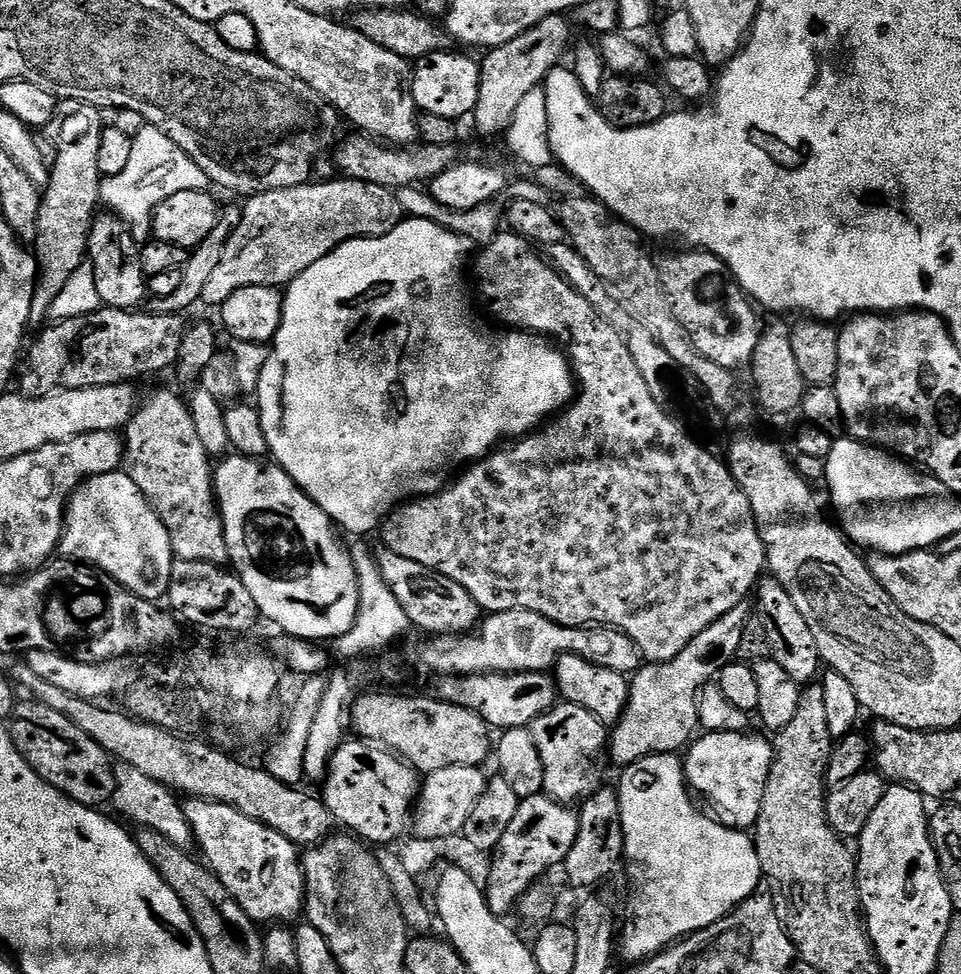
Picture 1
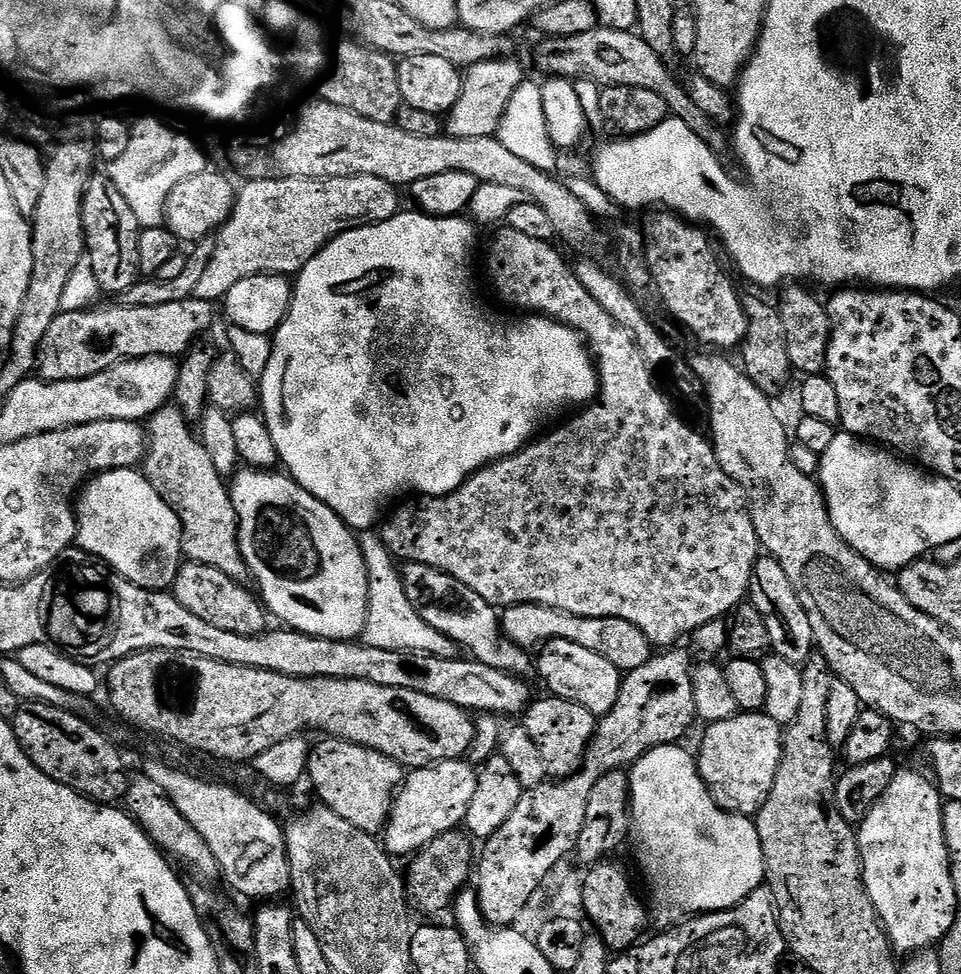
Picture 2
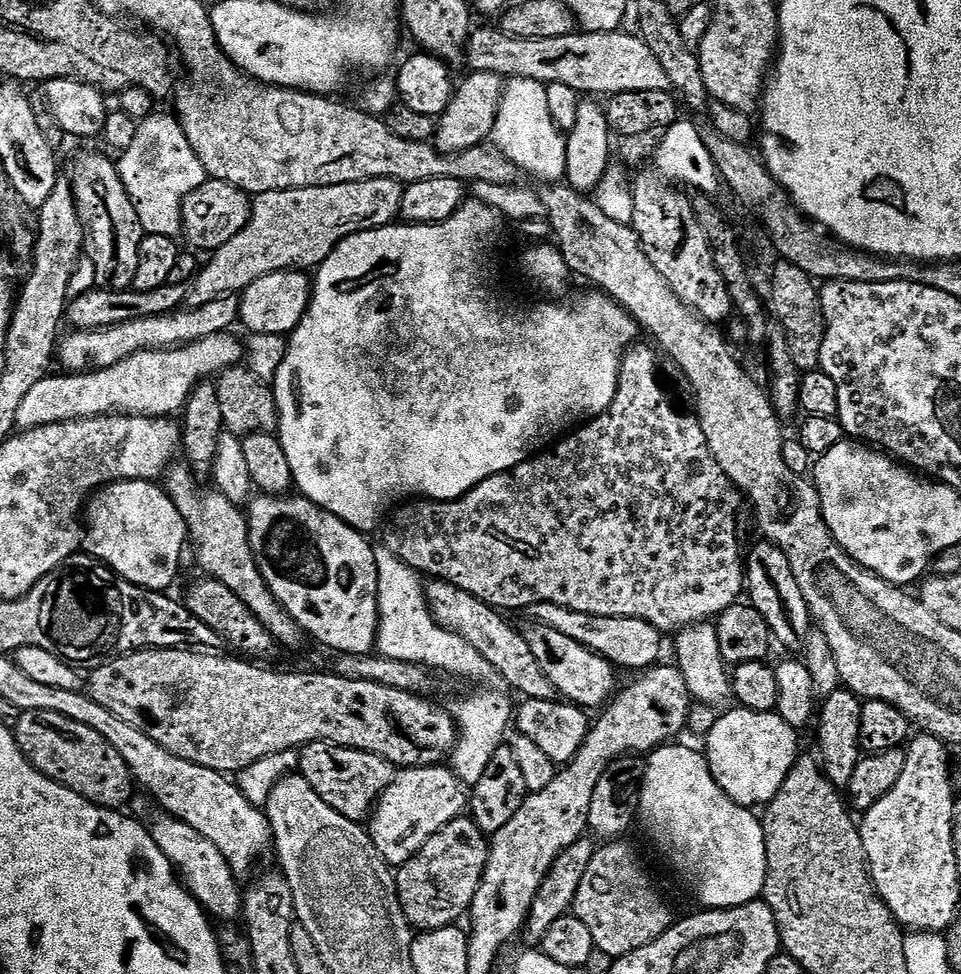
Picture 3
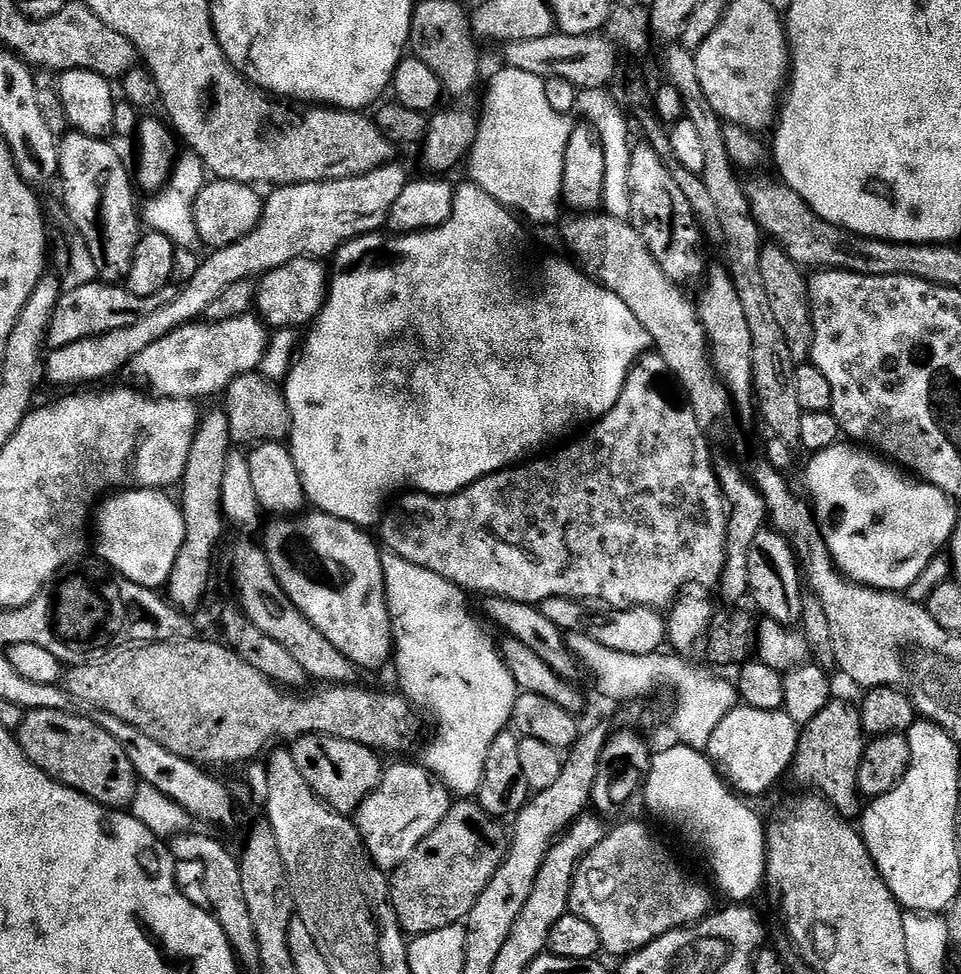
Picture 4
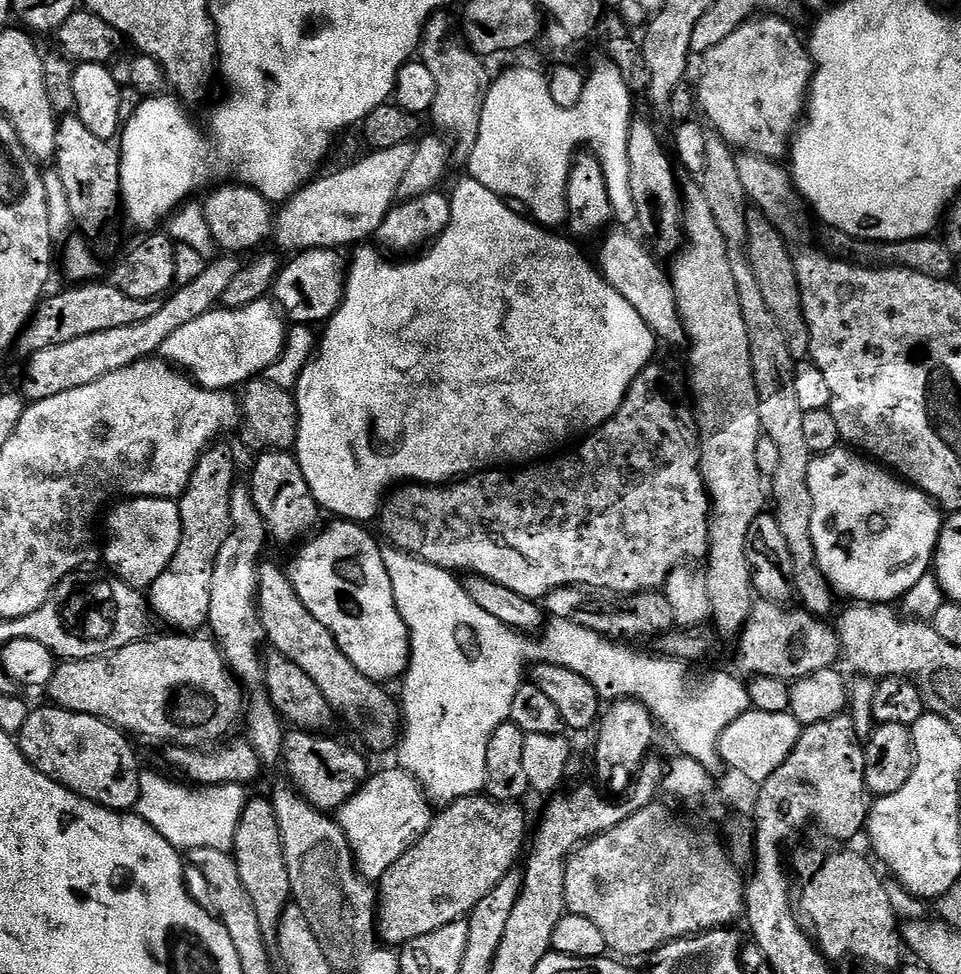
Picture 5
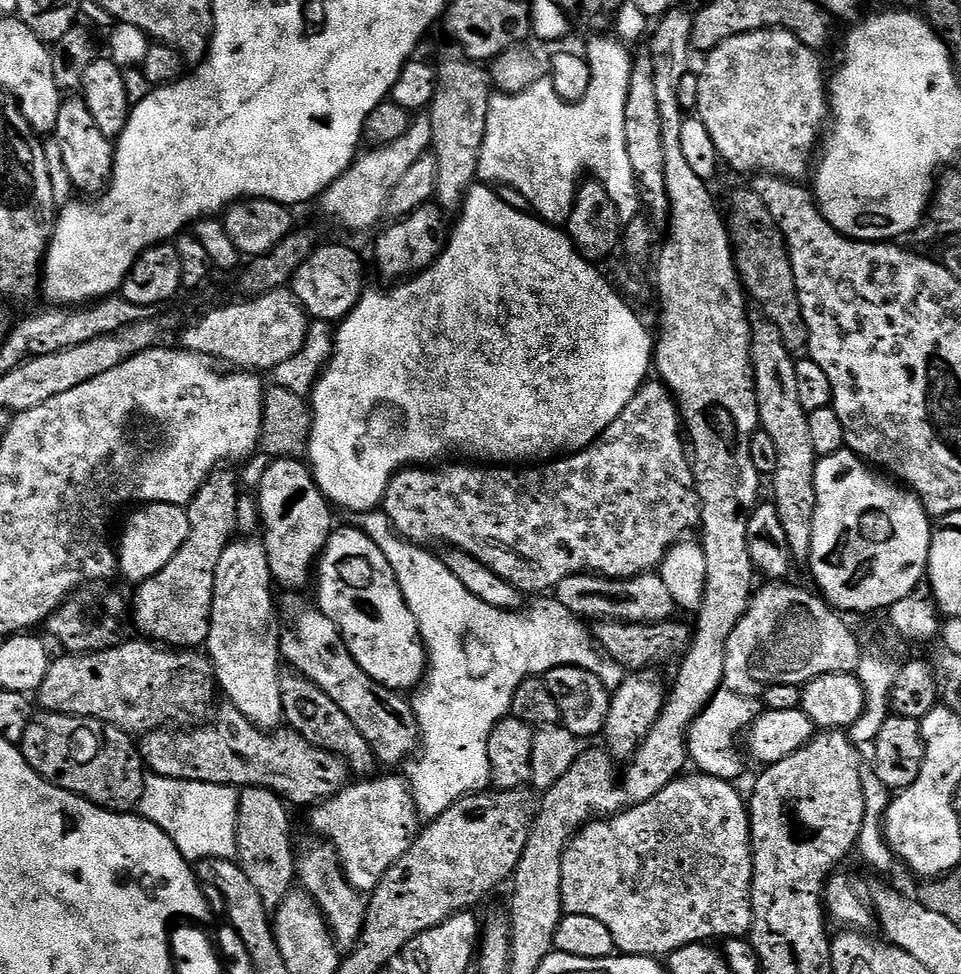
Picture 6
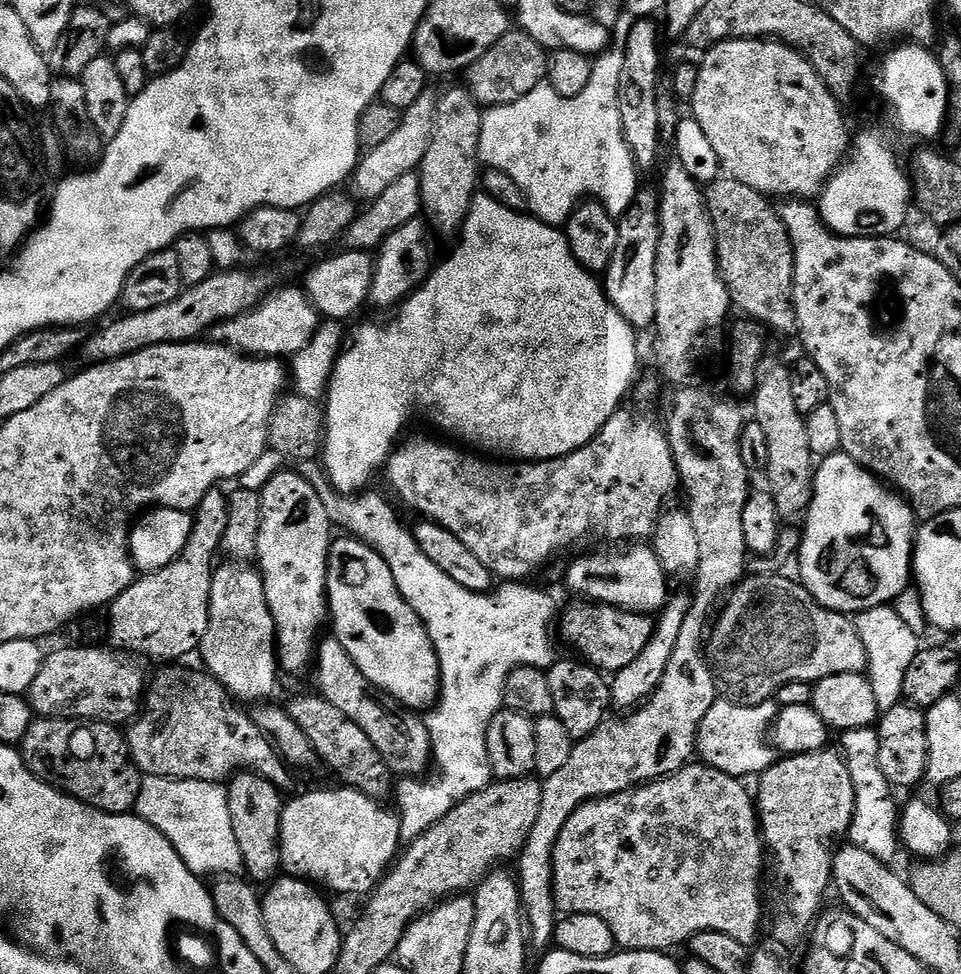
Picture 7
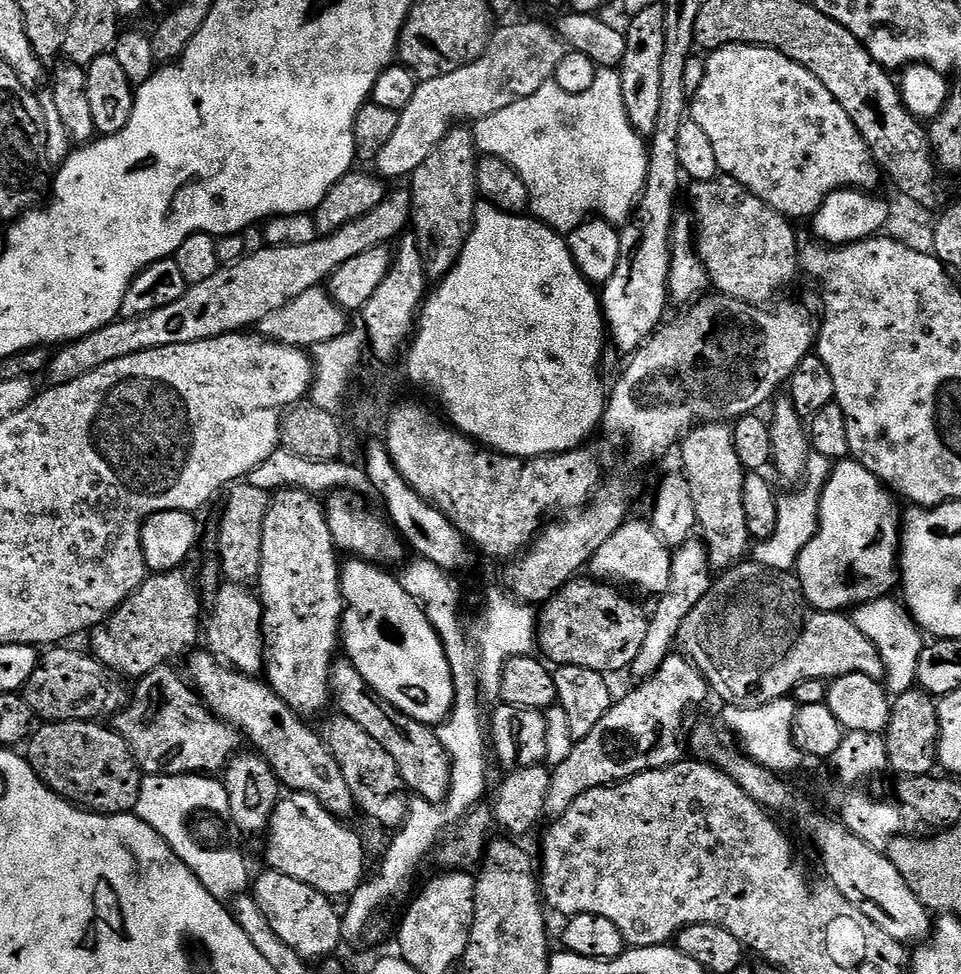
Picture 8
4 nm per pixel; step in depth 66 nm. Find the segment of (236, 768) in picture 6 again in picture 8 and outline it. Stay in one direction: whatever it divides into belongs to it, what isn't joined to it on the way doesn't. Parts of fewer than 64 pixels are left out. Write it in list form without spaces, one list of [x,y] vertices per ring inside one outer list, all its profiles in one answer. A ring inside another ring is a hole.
[[[165,666],[135,681],[128,705],[114,717],[114,727],[126,746],[130,746],[141,773],[149,776],[223,773],[232,757],[241,751],[241,733],[213,714],[195,687],[174,669]]]

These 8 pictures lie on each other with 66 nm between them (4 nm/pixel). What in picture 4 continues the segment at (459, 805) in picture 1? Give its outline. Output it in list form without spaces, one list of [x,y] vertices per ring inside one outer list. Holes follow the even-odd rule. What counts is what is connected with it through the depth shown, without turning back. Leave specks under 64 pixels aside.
[[[396,764],[383,769],[380,784],[365,798],[354,814],[366,850],[378,868],[393,870],[410,857],[422,842],[442,822],[454,800],[449,790],[427,768],[416,764]]]

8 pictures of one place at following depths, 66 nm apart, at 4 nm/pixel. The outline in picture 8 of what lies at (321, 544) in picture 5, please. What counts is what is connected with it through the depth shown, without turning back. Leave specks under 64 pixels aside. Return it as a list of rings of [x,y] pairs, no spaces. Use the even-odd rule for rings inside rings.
[[[348,558],[343,561],[340,570],[340,589],[344,595],[344,619],[342,621],[342,648],[347,659],[352,661],[352,665],[358,670],[358,674],[362,674],[362,678],[366,678],[366,682],[370,682],[370,686],[378,694],[382,694],[382,698],[386,698],[386,702],[390,702],[398,710],[402,710],[402,714],[406,714],[410,718],[414,718],[418,722],[429,726],[439,726],[448,719],[448,715],[456,706],[456,686],[452,677],[452,667],[448,661],[448,655],[444,649],[444,643],[440,640],[440,636],[436,632],[434,626],[430,622],[428,615],[420,608],[420,603],[414,598],[410,598],[410,594],[406,594],[406,590],[400,585],[399,579],[395,575],[391,576],[391,571],[385,570],[381,565],[372,564],[369,560],[357,560]]]

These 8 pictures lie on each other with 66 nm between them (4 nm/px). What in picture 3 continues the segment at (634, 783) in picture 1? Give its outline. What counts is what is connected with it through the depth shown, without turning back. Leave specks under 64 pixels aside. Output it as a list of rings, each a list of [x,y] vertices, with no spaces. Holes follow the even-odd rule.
[[[669,742],[659,748],[656,749],[655,752],[649,752],[647,753],[646,760],[648,760],[648,765],[643,765],[642,768],[642,779],[639,781],[638,785],[638,797],[640,796],[640,816],[638,812],[638,820],[642,823],[644,823],[644,828],[646,831],[648,831],[648,836],[650,839],[653,840],[654,843],[656,843],[656,848],[658,851],[661,852],[662,855],[665,856],[666,859],[669,860],[670,863],[672,863],[672,868],[676,872],[680,872],[680,876],[682,879],[685,880],[686,883],[689,884],[690,887],[692,887],[692,892],[694,895],[697,896],[698,899],[701,900],[703,907],[705,909],[711,910],[713,908],[737,908],[738,906],[742,906],[743,904],[748,904],[751,902],[751,900],[758,900],[761,899],[762,893],[764,891],[764,879],[766,878],[766,874],[768,873],[768,863],[766,862],[766,838],[764,837],[764,826],[761,820],[761,817],[757,815],[755,811],[751,808],[744,808],[741,806],[741,804],[735,804],[726,793],[722,791],[722,789],[718,786],[718,782],[714,782],[714,778],[710,774],[710,770],[708,769],[708,758],[707,755],[703,751],[695,752],[692,748],[687,748],[686,745],[680,744],[681,742]]]

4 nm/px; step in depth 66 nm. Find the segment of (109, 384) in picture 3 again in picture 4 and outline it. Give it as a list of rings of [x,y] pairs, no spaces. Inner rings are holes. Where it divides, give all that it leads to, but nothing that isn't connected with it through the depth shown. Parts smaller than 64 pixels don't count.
[[[252,314],[230,318],[217,324],[211,322],[183,324],[178,330],[166,334],[166,338],[158,338],[154,346],[146,346],[146,350],[142,350],[142,354],[138,354],[132,360],[130,371],[134,379],[141,380],[136,382],[141,385],[149,384],[144,386],[161,398],[196,402],[199,401],[199,396],[219,397],[232,380],[248,372],[255,373],[259,369],[260,360],[268,349],[269,339],[270,332],[264,321]]]

